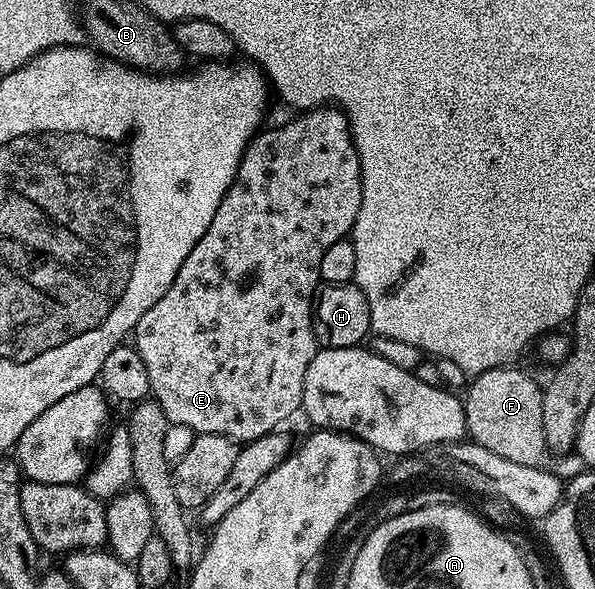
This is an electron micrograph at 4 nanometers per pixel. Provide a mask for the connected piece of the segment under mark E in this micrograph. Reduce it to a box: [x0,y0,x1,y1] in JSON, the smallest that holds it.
[135,108,361,442]

